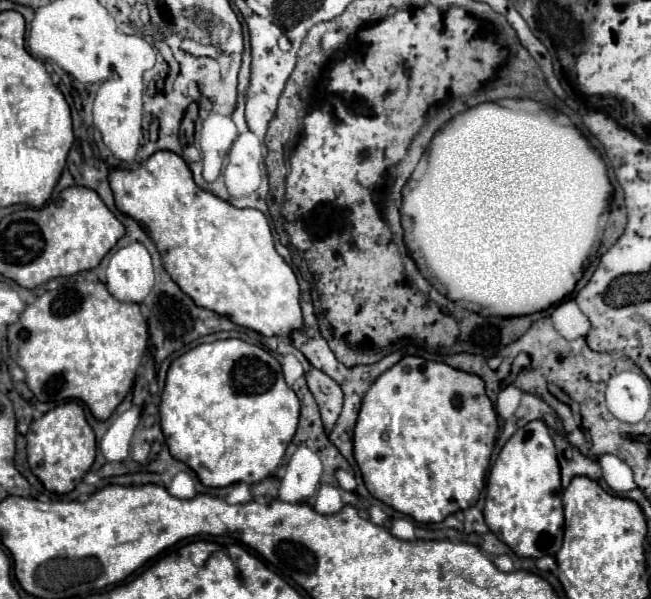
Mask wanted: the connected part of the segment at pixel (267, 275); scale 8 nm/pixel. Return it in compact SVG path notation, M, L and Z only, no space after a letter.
M167 150L151 154L149 160L137 170L113 168L109 172L109 182L117 210L143 226L143 230L155 242L167 274L175 280L175 284L179 284L179 288L183 288L187 296L195 300L195 304L209 308L219 316L227 316L231 322L263 336L289 336L303 328L297 276L277 254L273 234L263 212L251 208L239 210L211 192L201 190L193 182L185 160Z

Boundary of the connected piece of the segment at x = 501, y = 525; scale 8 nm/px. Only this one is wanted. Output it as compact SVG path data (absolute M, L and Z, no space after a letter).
M533 420L507 440L490 468L485 524L519 558L555 556L563 542L561 494L560 466L549 428L541 420Z

